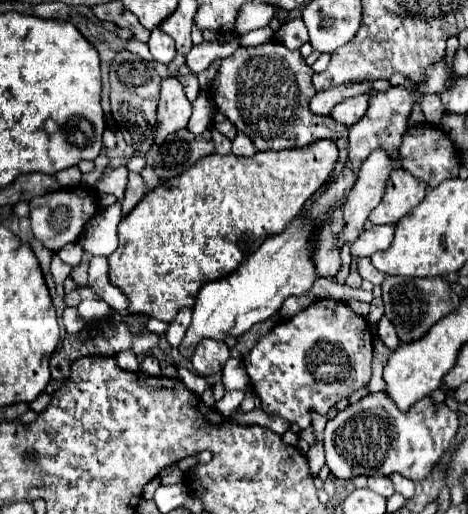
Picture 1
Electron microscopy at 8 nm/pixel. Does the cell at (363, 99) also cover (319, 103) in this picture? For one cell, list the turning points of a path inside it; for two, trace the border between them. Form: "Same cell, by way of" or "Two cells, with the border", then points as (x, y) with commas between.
Two cells, with the border (329, 115), (331, 113), (331, 110), (337, 104), (340, 104), (345, 100), (354, 98), (355, 96), (358, 96), (361, 93)

